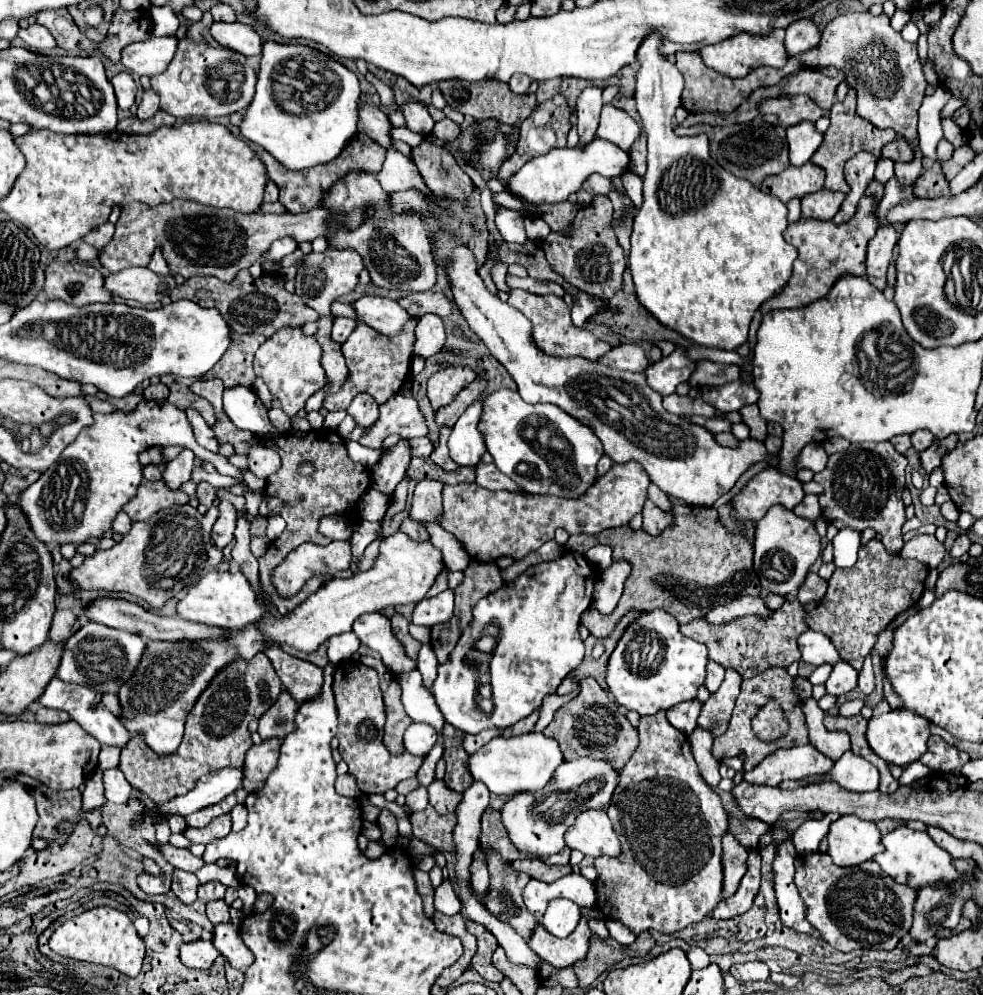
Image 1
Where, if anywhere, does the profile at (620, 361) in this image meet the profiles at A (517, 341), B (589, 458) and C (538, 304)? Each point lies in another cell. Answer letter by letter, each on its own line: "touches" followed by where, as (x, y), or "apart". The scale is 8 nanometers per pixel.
A: touches (618, 368)
B: apart
C: touches (605, 353)

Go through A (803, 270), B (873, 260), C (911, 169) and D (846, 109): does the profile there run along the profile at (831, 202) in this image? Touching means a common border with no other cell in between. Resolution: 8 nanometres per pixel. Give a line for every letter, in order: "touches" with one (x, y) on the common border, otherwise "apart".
A: touches (816, 219)
B: apart
C: apart
D: touches (835, 190)

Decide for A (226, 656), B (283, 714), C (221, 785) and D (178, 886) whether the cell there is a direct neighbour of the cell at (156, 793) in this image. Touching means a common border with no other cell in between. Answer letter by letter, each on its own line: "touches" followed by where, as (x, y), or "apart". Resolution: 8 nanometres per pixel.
A: touches (191, 707)
B: touches (272, 704)
C: touches (197, 781)
D: apart

